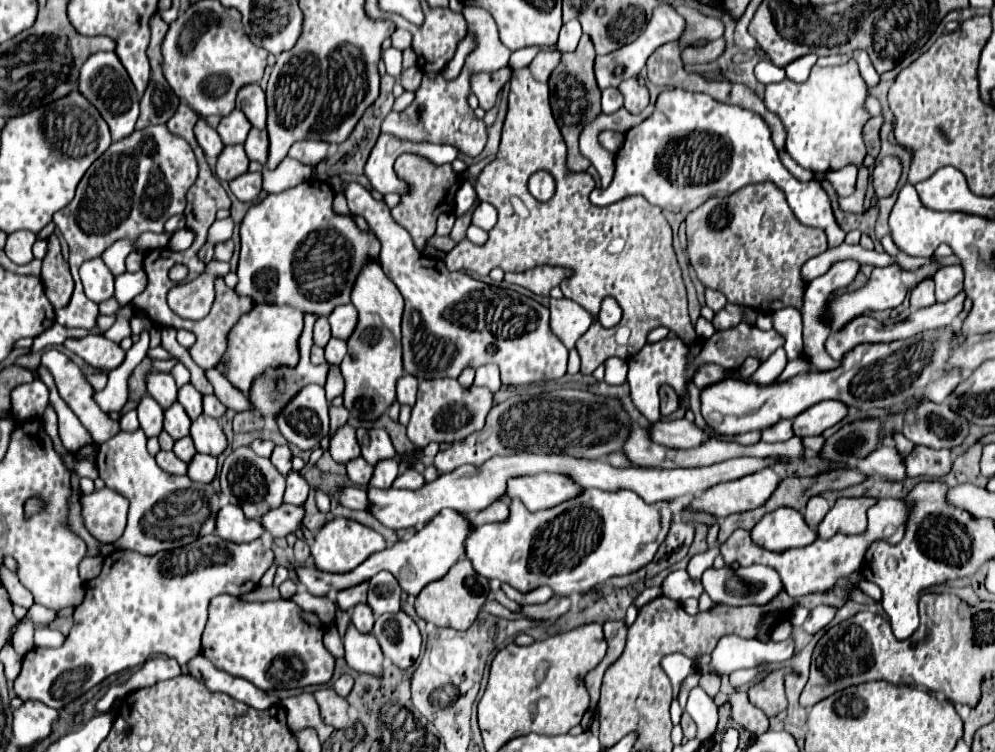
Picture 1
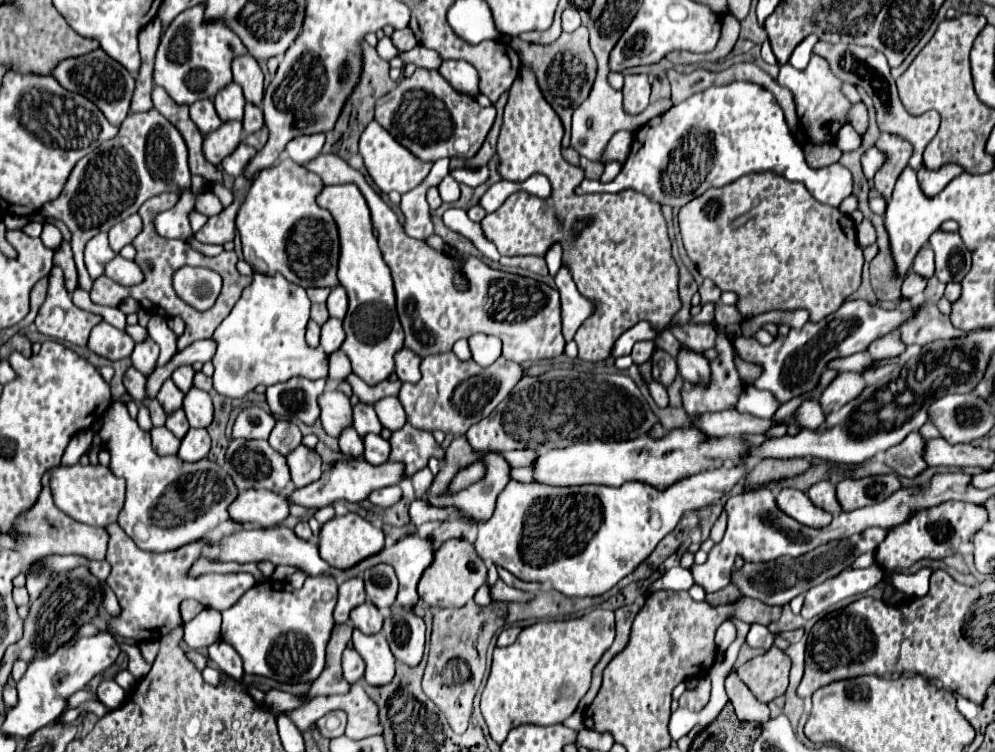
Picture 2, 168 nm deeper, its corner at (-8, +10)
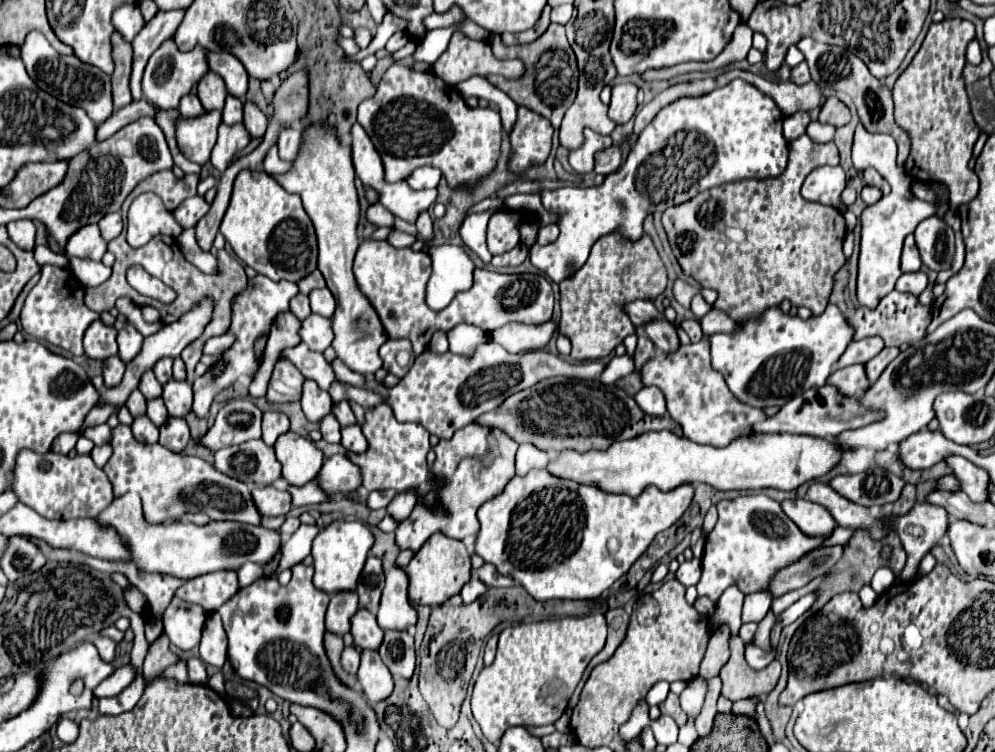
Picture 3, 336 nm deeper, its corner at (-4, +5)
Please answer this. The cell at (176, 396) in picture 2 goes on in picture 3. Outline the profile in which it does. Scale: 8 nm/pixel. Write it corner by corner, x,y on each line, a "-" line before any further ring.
145,371
139,381
139,391
145,395
145,399
161,397
161,383
153,377
153,371

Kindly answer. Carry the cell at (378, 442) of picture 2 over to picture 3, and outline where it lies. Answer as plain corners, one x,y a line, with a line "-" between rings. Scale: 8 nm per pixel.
349,425
349,427
343,427
341,429
341,445
347,449
347,451
353,451
353,453
363,453
367,449
367,441
361,433
361,427
359,425

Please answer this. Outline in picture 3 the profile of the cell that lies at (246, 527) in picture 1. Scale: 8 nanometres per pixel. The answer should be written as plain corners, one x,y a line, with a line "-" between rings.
257,487
253,489
253,499
259,509
259,513
265,515
287,515
291,509
291,497
289,491
281,491
275,487

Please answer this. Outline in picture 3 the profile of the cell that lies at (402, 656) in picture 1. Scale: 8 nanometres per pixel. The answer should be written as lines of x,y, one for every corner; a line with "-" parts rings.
385,631
379,655
381,661
389,667
393,677
403,677
403,679
413,677
415,647
413,647
413,637
407,631

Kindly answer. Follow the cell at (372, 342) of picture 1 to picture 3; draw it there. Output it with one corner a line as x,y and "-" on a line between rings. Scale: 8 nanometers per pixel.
307,123
301,133
301,149
291,161
291,169
281,175
271,175
285,191
293,191
301,197
305,213
309,215
317,233
317,267
325,275
327,287
335,297
337,309
333,315
333,343
335,355
351,369
361,375
373,375
381,369
379,347
387,341
385,329
377,319
375,309
367,297
357,289
353,277
353,257
359,249
359,201
355,191
355,171
351,163
351,147
345,147
335,129
325,123

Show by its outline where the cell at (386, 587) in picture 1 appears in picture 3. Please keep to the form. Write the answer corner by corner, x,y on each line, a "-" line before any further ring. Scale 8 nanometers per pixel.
369,555
361,571
361,577
359,577
359,585
357,585
357,595
363,607
375,613
375,609
379,607
383,585
385,585
385,575
383,575
381,559

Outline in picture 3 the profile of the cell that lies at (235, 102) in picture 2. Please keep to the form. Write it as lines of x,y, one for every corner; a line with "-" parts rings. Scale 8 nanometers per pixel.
209,71
209,73
205,73
205,77
201,77
201,83
197,83
197,95
205,109
221,111
225,97
227,97
225,83
221,81
221,77
217,77
217,73

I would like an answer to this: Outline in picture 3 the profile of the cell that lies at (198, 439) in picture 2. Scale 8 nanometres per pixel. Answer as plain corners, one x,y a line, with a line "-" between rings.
169,417
169,421
165,421
165,425
159,427
159,443
175,453
187,447
189,441
191,441
191,433
185,419

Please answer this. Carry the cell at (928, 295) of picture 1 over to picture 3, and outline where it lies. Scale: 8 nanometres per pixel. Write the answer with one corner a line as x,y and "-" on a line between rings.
907,235
905,245
903,245
903,255
901,255
901,269
907,273
907,271
919,271
921,267
923,267
923,263
921,263
915,239
913,239
913,235

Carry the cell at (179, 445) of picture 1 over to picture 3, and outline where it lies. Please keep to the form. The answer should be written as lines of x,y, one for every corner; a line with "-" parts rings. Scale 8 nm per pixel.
147,399
147,417
149,417
157,427
167,421
169,413
167,413
167,409
165,409
165,405
163,405
161,399

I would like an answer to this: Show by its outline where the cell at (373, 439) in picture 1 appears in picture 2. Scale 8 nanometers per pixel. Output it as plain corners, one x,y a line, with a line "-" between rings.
359,402
357,406
353,406
353,428
359,432
359,436
367,436
367,432
381,434
383,424
379,422
373,406

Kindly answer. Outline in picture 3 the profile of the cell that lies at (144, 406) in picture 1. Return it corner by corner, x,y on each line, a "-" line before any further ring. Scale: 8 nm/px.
107,357
103,361
103,379
107,387
119,385
123,373
125,373
125,363
119,357

